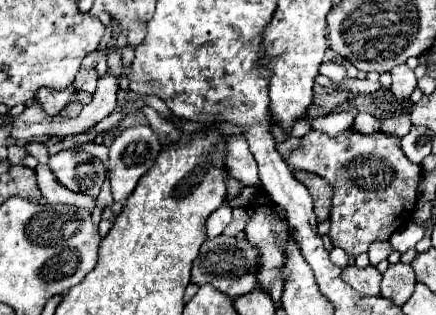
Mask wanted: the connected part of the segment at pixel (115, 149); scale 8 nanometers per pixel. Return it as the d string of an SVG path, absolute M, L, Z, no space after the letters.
M133 125L113 141L109 149L109 179L115 201L125 201L133 193L137 181L153 167L159 151L161 143L157 139L157 133L149 125Z

